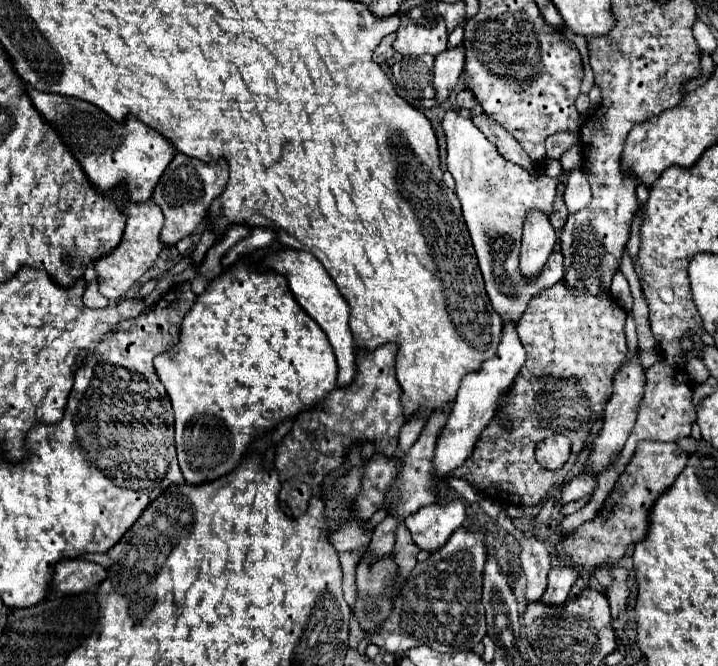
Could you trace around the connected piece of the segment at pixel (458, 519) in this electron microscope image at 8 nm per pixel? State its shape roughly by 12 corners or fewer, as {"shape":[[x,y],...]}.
{"shape":[[462,499],[432,503],[404,519],[416,545],[440,549],[464,525]]}

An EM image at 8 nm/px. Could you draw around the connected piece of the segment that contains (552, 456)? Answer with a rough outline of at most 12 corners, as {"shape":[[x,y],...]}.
{"shape":[[564,435],[536,445],[536,461],[545,469],[561,468],[571,454]]}

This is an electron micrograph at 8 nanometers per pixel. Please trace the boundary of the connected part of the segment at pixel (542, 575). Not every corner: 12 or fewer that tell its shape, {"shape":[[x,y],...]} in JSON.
{"shape":[[534,537],[520,541],[520,563],[528,579],[526,601],[540,601],[550,571],[550,551]]}

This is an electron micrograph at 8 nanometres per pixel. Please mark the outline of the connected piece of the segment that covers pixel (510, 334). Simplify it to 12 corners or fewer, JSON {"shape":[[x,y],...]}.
{"shape":[[504,321],[492,359],[464,375],[438,437],[442,479],[472,453],[526,361]]}

